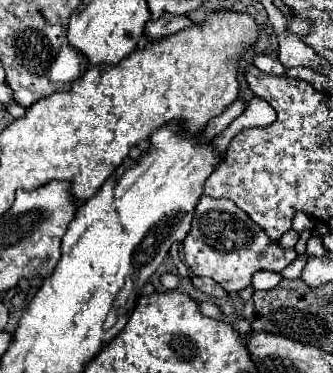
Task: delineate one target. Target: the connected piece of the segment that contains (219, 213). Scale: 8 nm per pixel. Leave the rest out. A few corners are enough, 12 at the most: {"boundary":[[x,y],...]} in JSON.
{"boundary":[[199,199],[183,241],[193,275],[225,291],[297,257],[233,201]]}

